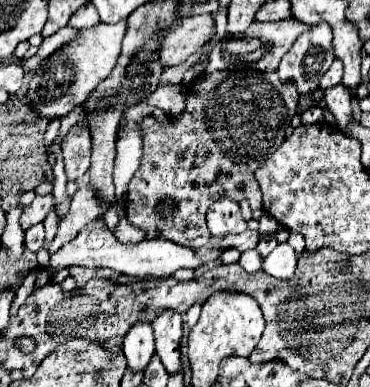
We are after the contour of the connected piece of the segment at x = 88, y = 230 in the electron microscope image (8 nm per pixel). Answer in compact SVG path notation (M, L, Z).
M103 220L89 222L77 238L67 242L59 252L51 254L51 260L43 266L51 276L57 274L63 268L69 266L85 266L85 268L111 268L119 274L127 274L133 278L159 278L159 276L171 276L179 268L197 268L199 266L199 254L191 248L173 244L169 240L143 240L139 244L121 244L111 230L105 226Z

